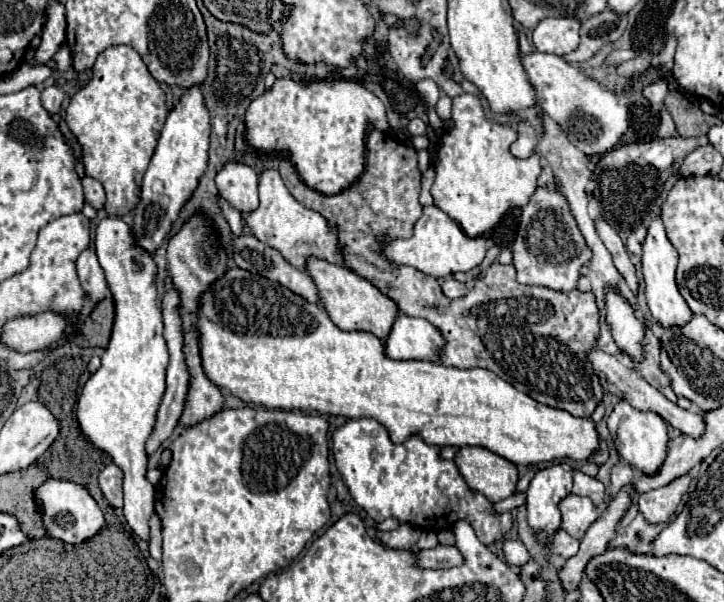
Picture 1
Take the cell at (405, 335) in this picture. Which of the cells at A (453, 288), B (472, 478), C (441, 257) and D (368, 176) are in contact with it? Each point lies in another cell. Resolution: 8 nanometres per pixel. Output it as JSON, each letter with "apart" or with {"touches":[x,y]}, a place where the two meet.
{"A":"apart","B":"apart","C":"apart","D":{"touches":[431,324]}}

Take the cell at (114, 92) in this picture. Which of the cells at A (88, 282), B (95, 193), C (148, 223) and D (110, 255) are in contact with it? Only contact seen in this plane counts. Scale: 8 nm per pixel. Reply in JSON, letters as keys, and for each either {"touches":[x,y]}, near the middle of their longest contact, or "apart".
{"A":"apart","B":{"touches":[102,185]},"C":{"touches":[150,160]},"D":{"touches":[117,216]}}

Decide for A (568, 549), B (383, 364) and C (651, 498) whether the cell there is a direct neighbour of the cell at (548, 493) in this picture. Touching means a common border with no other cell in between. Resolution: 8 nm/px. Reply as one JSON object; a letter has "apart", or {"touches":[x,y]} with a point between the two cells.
{"A":{"touches":[551,535]},"B":{"touches":[550,463]},"C":"apart"}

